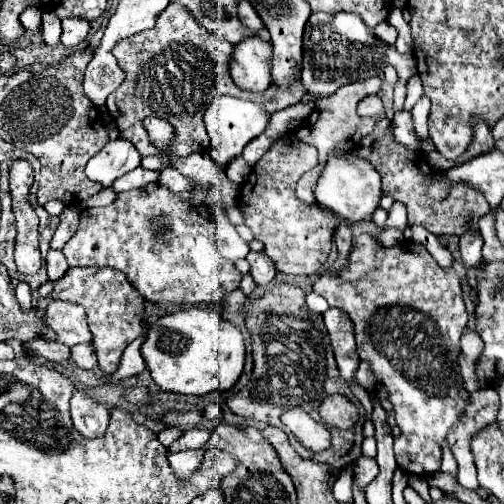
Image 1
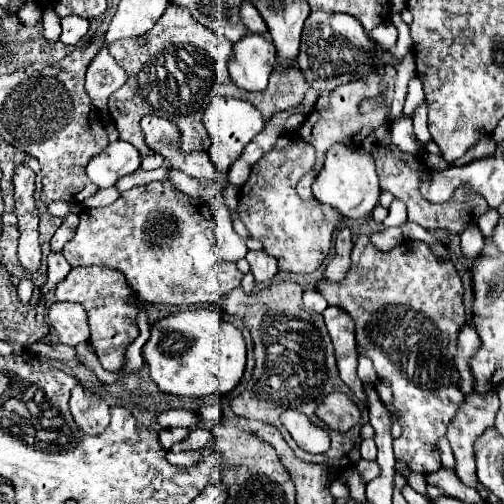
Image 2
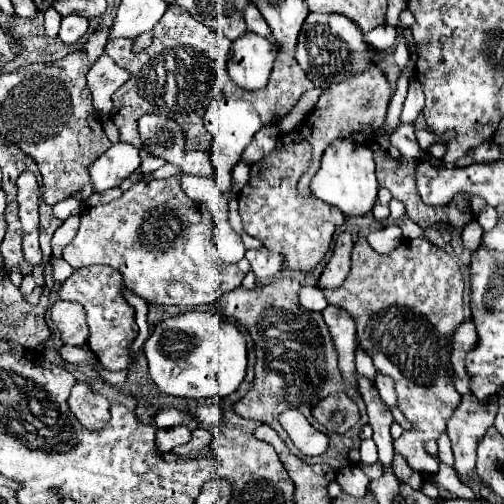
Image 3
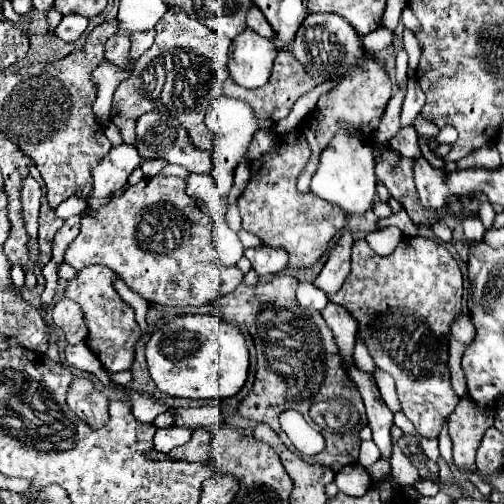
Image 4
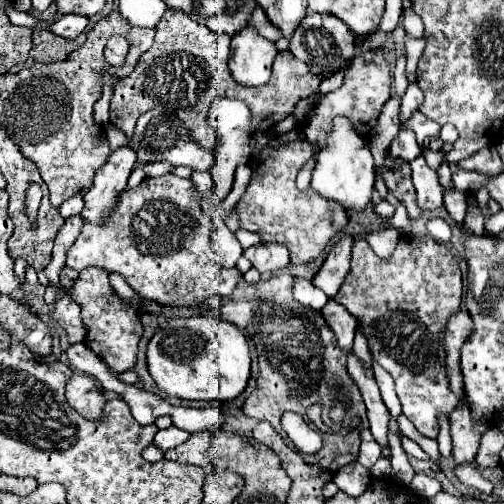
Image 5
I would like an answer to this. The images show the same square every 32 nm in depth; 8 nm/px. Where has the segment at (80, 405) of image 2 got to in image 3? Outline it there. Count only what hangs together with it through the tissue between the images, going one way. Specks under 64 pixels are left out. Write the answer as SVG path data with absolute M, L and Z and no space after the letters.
M78 380L68 396L68 406L74 412L74 416L88 428L88 430L100 430L110 420L110 402L96 392L88 382Z

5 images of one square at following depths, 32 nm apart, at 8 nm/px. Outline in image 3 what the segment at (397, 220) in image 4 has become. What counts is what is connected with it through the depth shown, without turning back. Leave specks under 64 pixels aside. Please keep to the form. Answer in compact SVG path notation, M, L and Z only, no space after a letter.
M404 215L397 222L397 225L401 228L404 238L425 238L423 229L416 223L412 222L407 215Z

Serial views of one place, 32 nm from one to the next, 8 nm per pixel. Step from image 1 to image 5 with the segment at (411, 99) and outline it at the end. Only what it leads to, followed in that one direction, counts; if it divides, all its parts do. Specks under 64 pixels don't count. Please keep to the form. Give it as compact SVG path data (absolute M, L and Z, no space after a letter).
M416 82L409 84L405 93L402 96L399 118L405 121L412 115L414 110L418 110L420 104L424 100L424 95Z

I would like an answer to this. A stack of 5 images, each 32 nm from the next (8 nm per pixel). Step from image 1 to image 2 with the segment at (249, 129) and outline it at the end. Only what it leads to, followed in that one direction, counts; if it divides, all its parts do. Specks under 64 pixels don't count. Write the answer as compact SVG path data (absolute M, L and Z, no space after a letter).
M220 96L206 110L204 124L206 124L210 140L212 140L212 146L208 149L208 155L214 166L216 166L216 172L220 172L218 184L220 184L220 188L224 188L228 184L228 170L230 170L230 166L240 158L244 146L264 128L264 120L262 120L260 112L248 100Z

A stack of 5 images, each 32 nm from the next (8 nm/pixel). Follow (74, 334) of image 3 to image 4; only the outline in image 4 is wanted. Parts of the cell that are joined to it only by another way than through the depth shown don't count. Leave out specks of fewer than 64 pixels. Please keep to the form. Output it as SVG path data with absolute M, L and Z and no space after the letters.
M62 298L54 304L52 322L64 330L68 344L80 344L88 336L88 328L84 324L80 304L76 304L68 298Z

